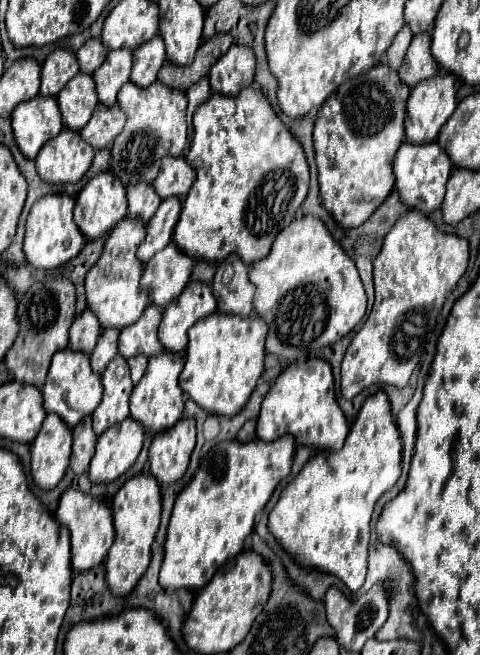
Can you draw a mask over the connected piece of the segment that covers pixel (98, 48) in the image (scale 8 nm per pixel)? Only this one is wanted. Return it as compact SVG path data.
M90 39L90 41L86 41L86 43L76 51L80 71L82 71L82 73L94 73L94 69L98 69L98 67L102 65L102 61L106 59L106 55L108 55L108 49L102 45L100 39Z

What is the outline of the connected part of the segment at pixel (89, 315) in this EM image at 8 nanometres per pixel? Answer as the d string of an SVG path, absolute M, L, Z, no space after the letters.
M86 309L80 317L74 319L74 323L70 327L70 349L90 355L96 347L100 331L102 329L100 329L96 315L90 309Z

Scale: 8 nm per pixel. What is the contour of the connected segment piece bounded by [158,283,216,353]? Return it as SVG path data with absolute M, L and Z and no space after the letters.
M190 283L178 299L174 299L162 313L158 339L168 351L184 351L188 343L188 329L202 317L216 311L214 295L206 283Z

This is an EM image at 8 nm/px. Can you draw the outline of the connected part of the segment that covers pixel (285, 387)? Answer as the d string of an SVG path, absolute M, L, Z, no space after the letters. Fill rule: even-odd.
M308 359L304 363L292 363L278 375L274 387L270 387L266 399L262 401L256 435L262 441L274 441L286 433L294 435L298 445L312 449L342 449L348 435L348 423L340 405L336 403L334 377L328 361Z

